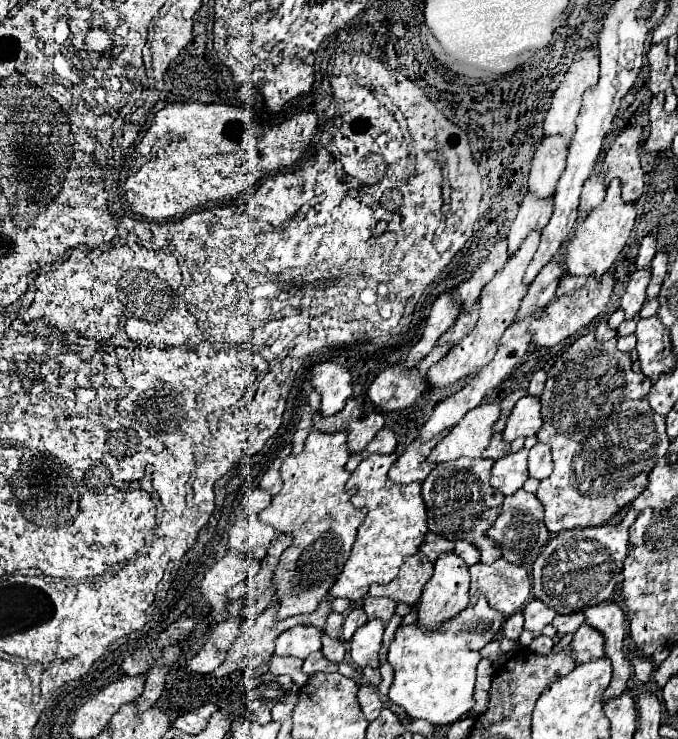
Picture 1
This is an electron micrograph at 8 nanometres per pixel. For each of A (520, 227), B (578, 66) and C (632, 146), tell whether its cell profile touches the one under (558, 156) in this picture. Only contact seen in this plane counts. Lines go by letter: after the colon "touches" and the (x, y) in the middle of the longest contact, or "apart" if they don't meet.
A: touches (540, 196)
B: touches (558, 134)
C: apart

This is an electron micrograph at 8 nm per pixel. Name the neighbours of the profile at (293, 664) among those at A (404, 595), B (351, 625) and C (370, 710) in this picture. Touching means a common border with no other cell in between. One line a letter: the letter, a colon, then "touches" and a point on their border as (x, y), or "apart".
A: apart
B: apart
C: apart

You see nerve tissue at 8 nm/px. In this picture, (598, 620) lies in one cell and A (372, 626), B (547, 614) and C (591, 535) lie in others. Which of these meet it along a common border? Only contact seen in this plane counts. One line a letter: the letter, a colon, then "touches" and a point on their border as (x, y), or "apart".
A: apart
B: apart
C: touches (596, 604)

